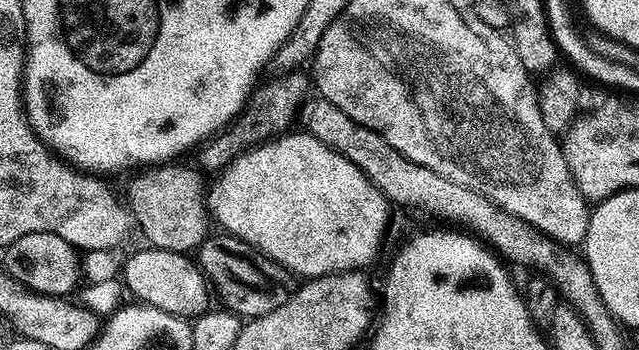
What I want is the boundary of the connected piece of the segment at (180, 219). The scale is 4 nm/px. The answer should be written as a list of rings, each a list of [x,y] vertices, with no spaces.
[[[159,163],[142,167],[126,185],[124,201],[130,210],[133,224],[142,228],[149,244],[156,249],[189,254],[206,240],[208,210],[204,198],[203,174],[182,163]]]

